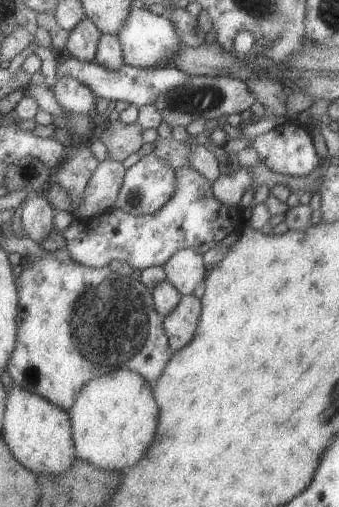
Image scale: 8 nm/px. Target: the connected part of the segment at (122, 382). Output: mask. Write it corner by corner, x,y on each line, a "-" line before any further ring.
123,368
85,382
66,412
76,457
102,470
122,472
145,457
159,410
152,385
137,372

